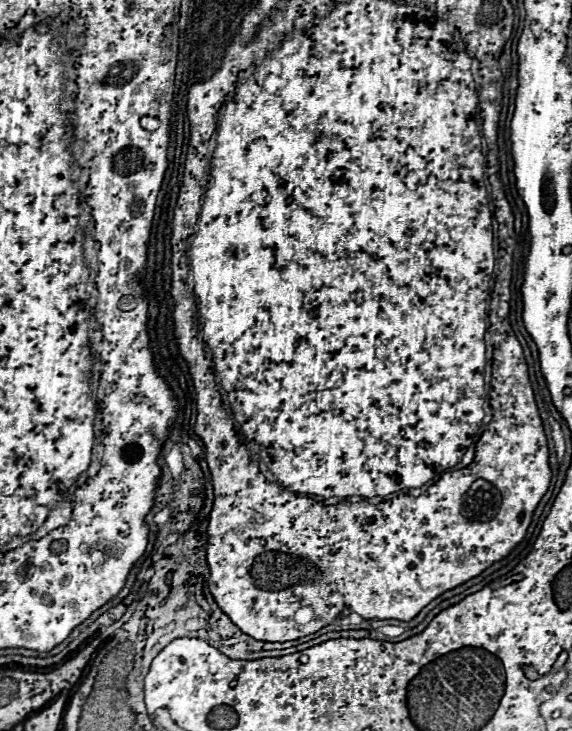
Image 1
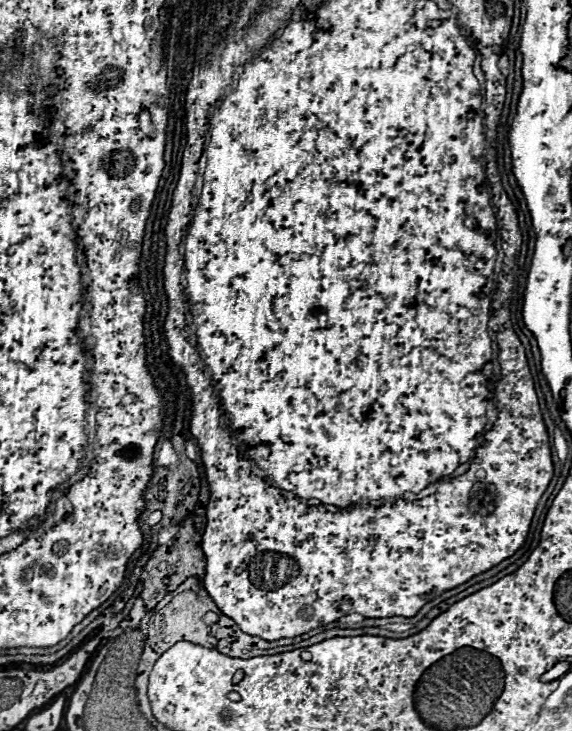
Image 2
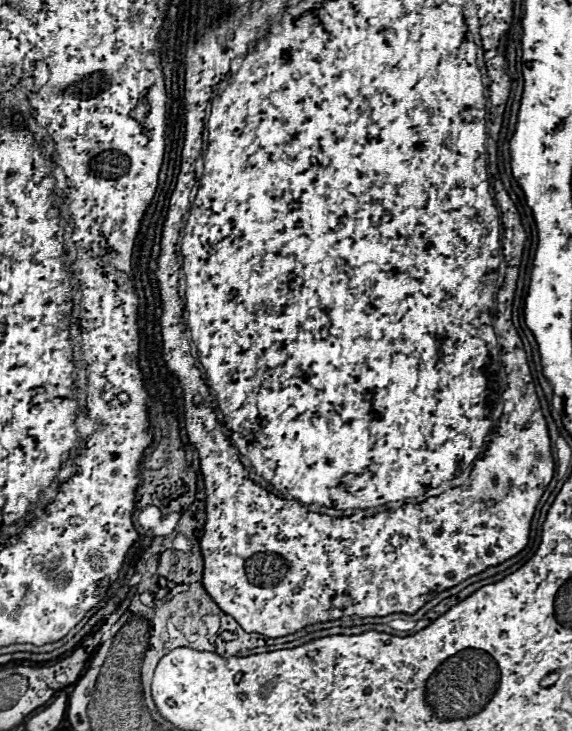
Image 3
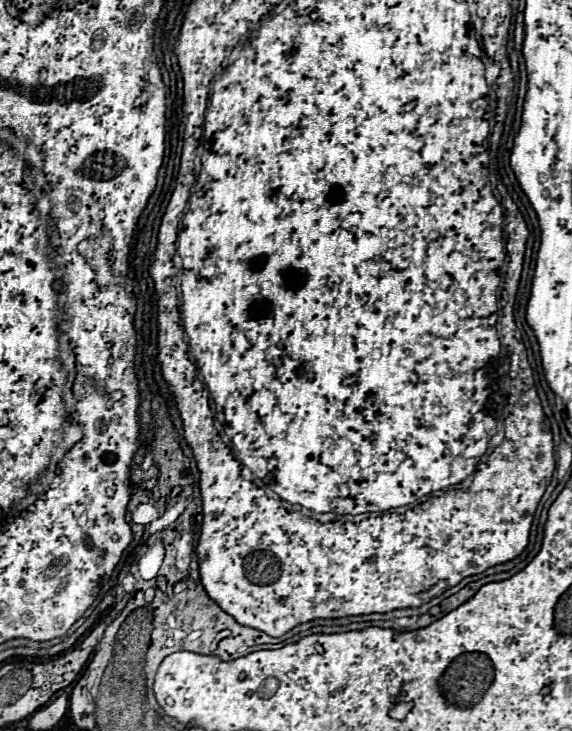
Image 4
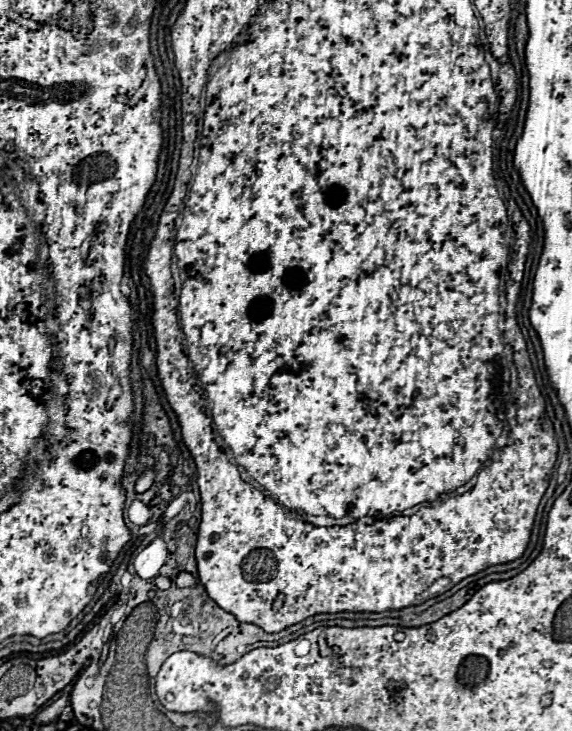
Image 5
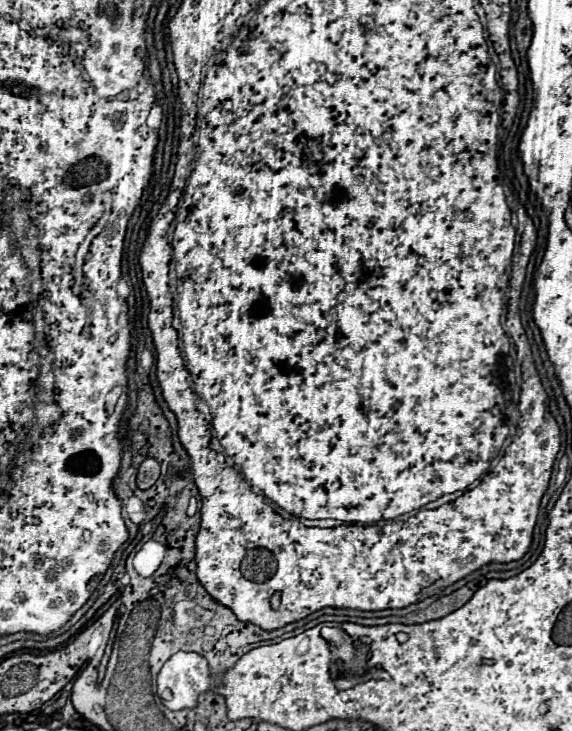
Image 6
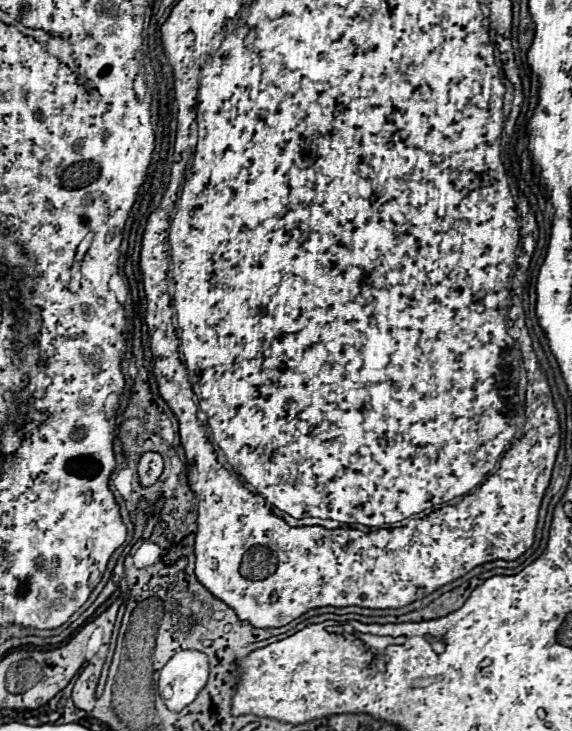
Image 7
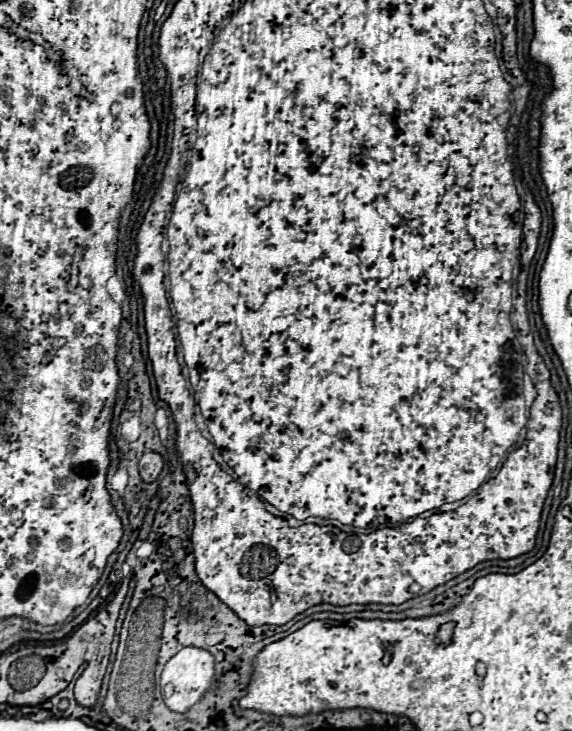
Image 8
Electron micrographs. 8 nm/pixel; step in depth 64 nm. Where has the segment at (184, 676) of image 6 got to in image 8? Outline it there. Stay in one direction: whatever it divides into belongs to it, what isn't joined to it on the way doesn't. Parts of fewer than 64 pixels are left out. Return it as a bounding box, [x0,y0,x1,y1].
[160,646,218,712]

